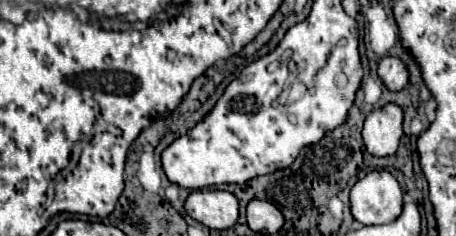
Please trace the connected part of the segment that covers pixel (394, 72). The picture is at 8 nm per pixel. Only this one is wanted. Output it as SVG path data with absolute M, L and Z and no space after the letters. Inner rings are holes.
M384 57L378 65L378 75L390 91L400 91L408 85L408 67L400 57Z

